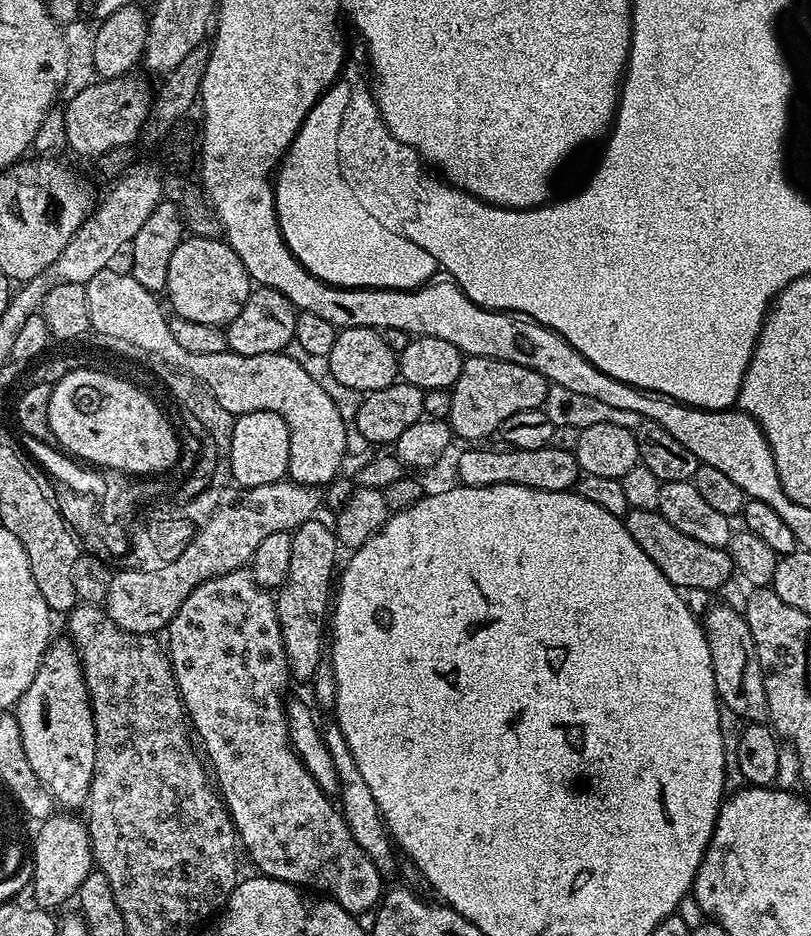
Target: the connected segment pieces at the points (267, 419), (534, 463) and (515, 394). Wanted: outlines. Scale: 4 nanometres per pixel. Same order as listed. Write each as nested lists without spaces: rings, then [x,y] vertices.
[[[246,412],[236,416],[226,467],[232,471],[231,479],[237,485],[242,488],[253,488],[285,479],[289,462],[290,434],[281,416],[273,412]]]
[[[468,446],[456,460],[459,483],[466,488],[481,488],[495,484],[517,484],[534,490],[547,492],[567,492],[575,489],[582,473],[575,452],[558,450],[551,446],[542,450],[518,450],[507,446],[484,448],[488,446]]]
[[[469,356],[458,374],[458,382],[452,385],[452,401],[448,423],[455,435],[464,442],[484,442],[487,436],[495,437],[502,422],[521,410],[543,408],[550,381],[533,368],[514,362],[506,362],[489,356]]]

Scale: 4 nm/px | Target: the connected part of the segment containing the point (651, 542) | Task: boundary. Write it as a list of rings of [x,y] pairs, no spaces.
[[[633,508],[623,516],[626,530],[630,530],[630,538],[638,542],[642,554],[666,574],[666,578],[676,588],[689,590],[697,588],[700,592],[712,592],[720,588],[728,579],[733,579],[732,556],[727,548],[706,546],[706,542],[698,542],[698,538],[690,538],[690,534],[682,534],[678,526],[670,526],[666,518],[659,511],[638,510]]]

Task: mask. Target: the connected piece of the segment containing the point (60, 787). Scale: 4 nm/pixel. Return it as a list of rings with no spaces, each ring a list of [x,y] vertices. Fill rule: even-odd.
[[[56,638],[49,643],[34,674],[34,682],[30,682],[30,686],[14,706],[14,715],[18,722],[18,730],[22,734],[22,750],[26,750],[26,762],[30,762],[30,770],[38,774],[42,786],[46,786],[53,801],[59,807],[60,804],[64,807],[61,809],[80,810],[87,805],[88,787],[94,774],[96,731],[92,717],[92,699],[88,696],[88,687],[84,681],[84,667],[80,665],[80,656],[71,639],[63,639]]]

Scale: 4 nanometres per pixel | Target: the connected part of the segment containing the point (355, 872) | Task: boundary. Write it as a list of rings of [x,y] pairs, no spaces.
[[[248,570],[212,576],[178,606],[166,635],[166,651],[185,713],[198,740],[200,735],[204,743],[203,755],[214,773],[224,805],[232,815],[239,843],[256,863],[255,871],[323,894],[347,912],[372,912],[382,899],[385,881],[366,851],[351,836],[344,813],[319,788],[288,740],[284,695],[290,685],[290,673],[273,593],[261,588]]]

